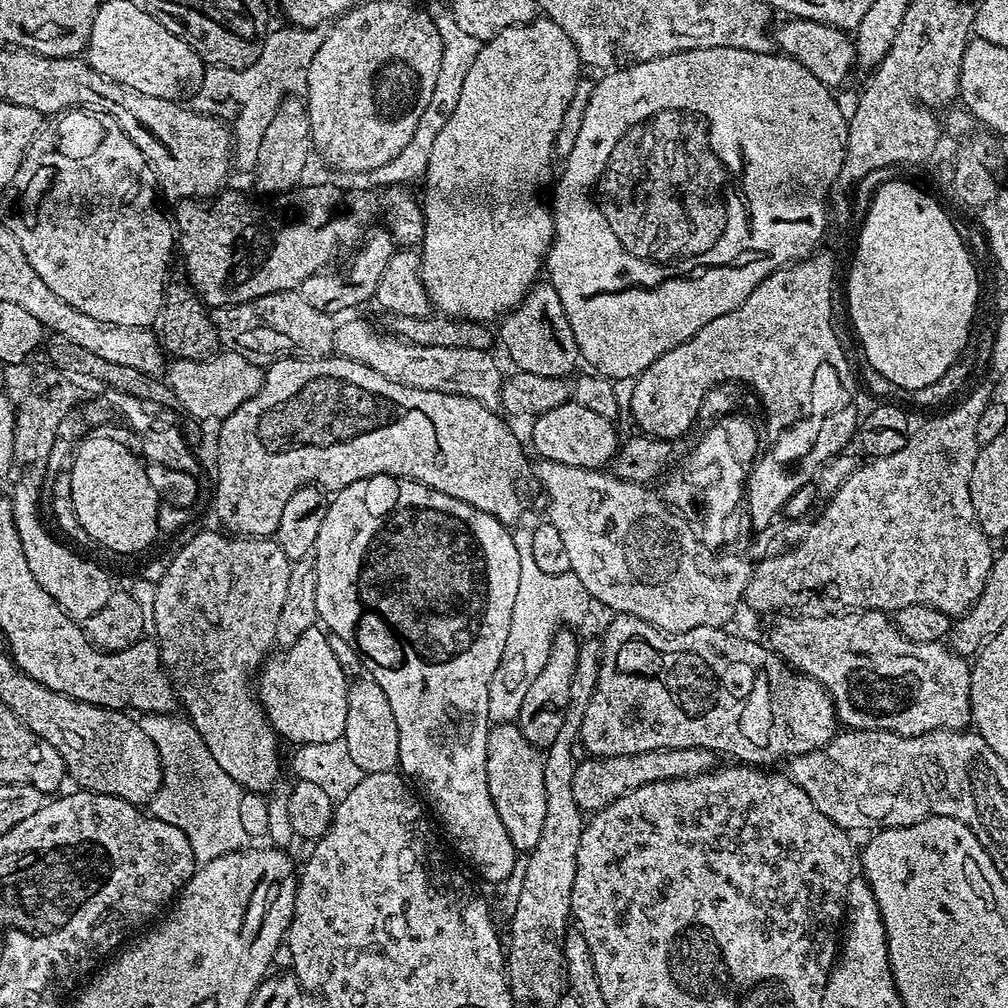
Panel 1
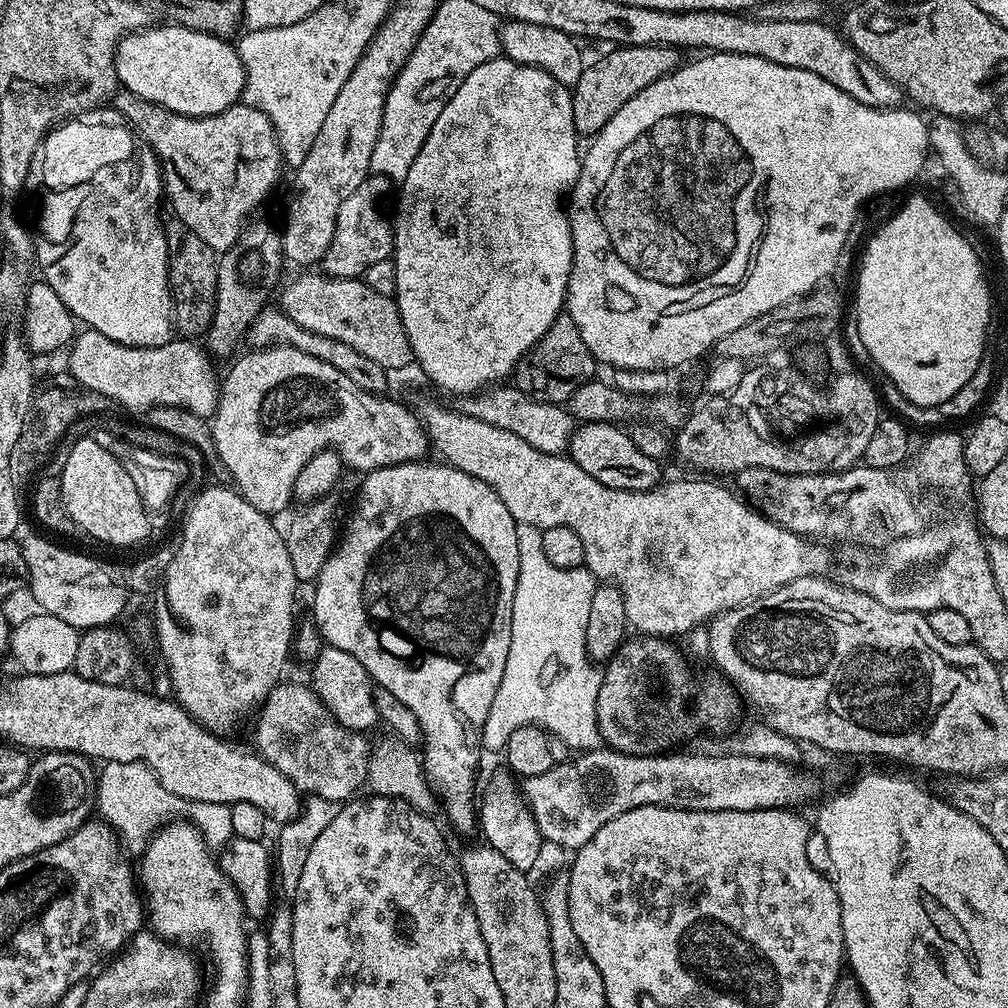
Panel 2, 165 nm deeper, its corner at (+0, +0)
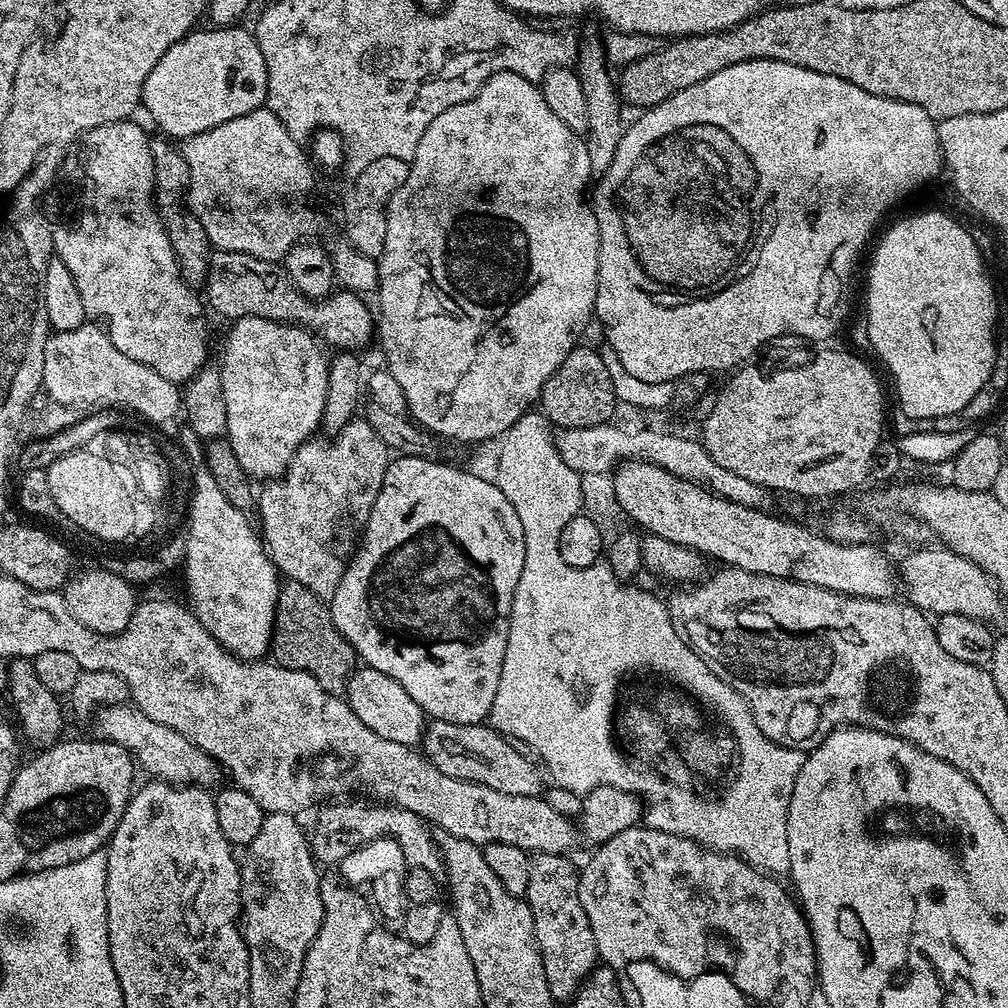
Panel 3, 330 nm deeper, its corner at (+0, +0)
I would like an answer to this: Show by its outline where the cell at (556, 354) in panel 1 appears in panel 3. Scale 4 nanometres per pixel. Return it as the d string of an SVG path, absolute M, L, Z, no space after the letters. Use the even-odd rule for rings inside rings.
M584 347L570 350L570 354L566 354L566 362L562 362L562 366L550 374L546 386L542 386L539 407L557 429L598 426L609 423L615 417L612 415L616 412L618 399L610 374L606 374L599 351L595 347Z

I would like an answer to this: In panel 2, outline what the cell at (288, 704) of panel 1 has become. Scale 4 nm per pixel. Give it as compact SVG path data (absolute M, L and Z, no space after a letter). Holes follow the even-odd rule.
M324 646L321 647L318 658L311 661L310 668L312 668L312 680L310 679L312 691L339 724L362 733L367 733L368 728L377 727L380 715L374 706L372 693L374 681L366 666L362 666L362 662L354 658L354 654L346 654L346 650Z

